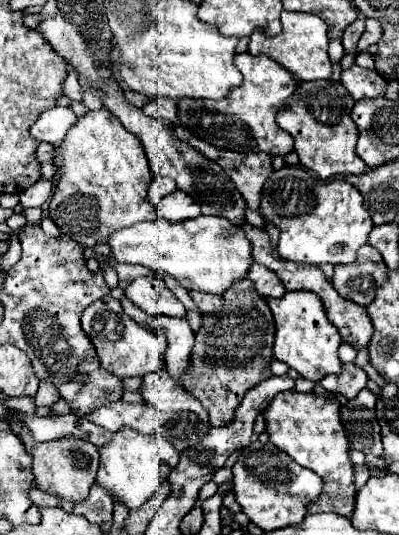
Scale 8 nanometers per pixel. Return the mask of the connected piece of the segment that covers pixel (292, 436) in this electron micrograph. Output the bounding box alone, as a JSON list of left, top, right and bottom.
[264,391,355,517]

